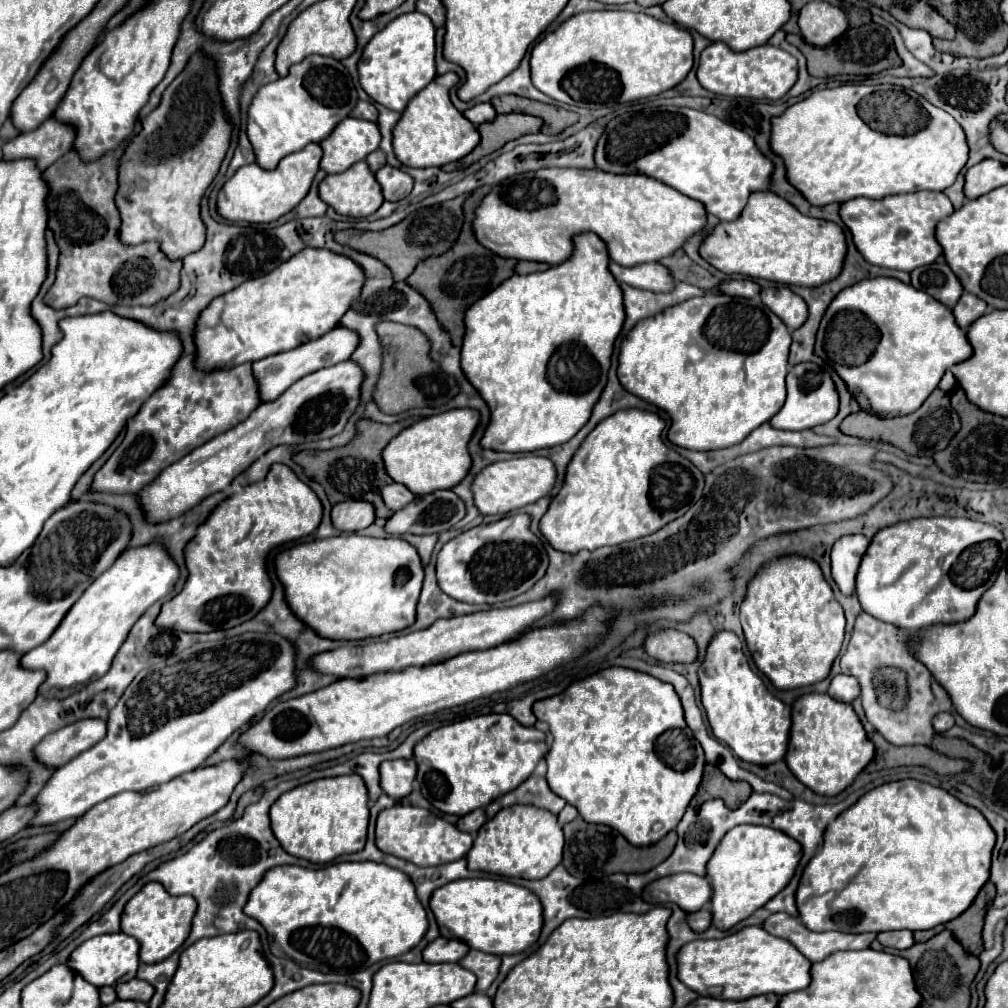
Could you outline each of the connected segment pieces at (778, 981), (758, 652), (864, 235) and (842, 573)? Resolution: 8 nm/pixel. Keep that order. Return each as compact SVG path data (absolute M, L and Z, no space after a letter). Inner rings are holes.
M748 926L740 930L738 934L720 938L720 940L694 940L684 946L678 954L678 978L700 996L712 996L712 998L724 998L724 1000L746 1000L758 994L774 992L778 996L784 996L788 992L804 990L812 982L812 962L796 950L794 944L790 944L784 938L768 934L760 926Z
M786 556L768 562L750 582L740 622L754 664L778 690L796 690L828 678L842 642L846 618L822 570L810 558Z
M910 192L882 200L854 198L840 206L840 218L850 228L860 254L870 264L904 272L932 264L942 254L942 246L934 236L936 224L952 212L954 208L944 192Z
M844 536L832 546L832 578L844 596L856 590L856 574L868 544L864 536Z

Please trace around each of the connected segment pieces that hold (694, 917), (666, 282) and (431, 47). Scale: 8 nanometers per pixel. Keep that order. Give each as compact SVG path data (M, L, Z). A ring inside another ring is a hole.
M704 906L702 910L690 914L690 916L688 916L688 924L690 924L692 930L696 930L696 932L704 932L704 930L708 930L710 924L712 924L712 912L710 912L710 908Z
M616 262L610 264L610 272L618 282L632 284L634 288L646 288L650 292L670 292L676 284L670 268L662 264L640 264L636 268L624 268Z
M420 12L402 14L380 30L364 48L358 64L360 84L370 98L390 110L404 112L408 102L436 78L436 28Z

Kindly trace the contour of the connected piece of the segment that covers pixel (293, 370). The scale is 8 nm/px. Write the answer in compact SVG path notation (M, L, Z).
M336 326L328 334L316 338L316 340L310 340L306 344L300 344L298 348L292 348L292 350L286 350L286 352L280 352L280 354L254 362L252 366L256 366L256 378L260 378L260 386L264 386L264 402L276 400L286 388L290 388L296 380L304 378L306 374L312 374L320 368L328 368L332 364L348 360L354 354L358 344L360 344L360 336L356 330Z

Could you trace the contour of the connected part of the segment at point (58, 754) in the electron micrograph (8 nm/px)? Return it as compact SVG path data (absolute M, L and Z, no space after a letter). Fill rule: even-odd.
M84 718L80 722L68 724L58 732L48 734L38 746L36 756L46 766L60 768L80 752L96 746L106 736L108 724L102 718Z

